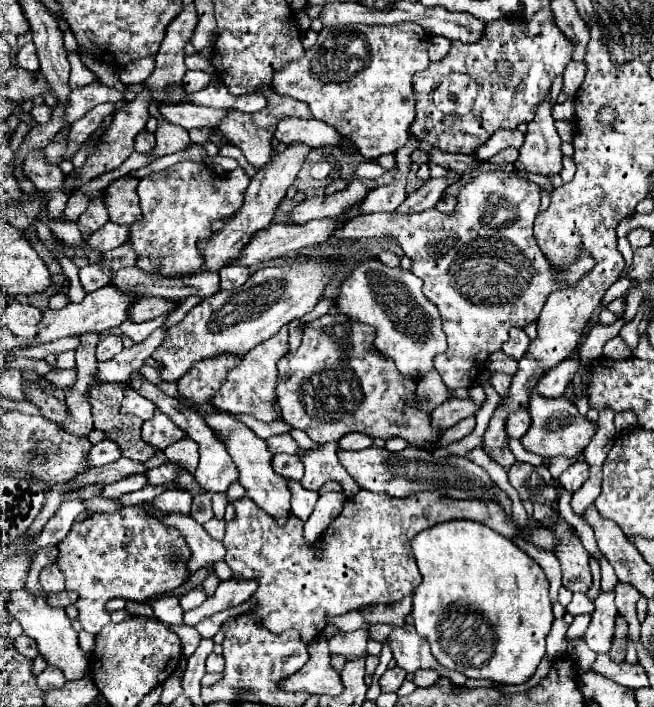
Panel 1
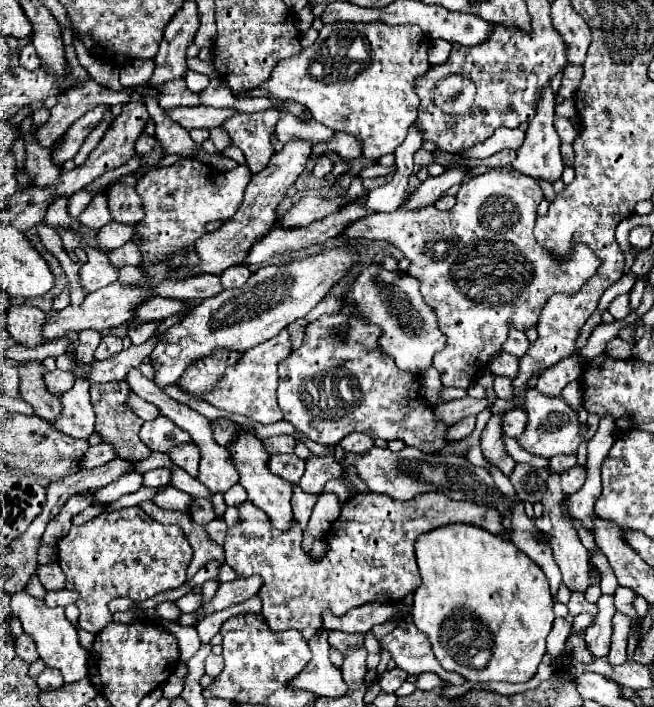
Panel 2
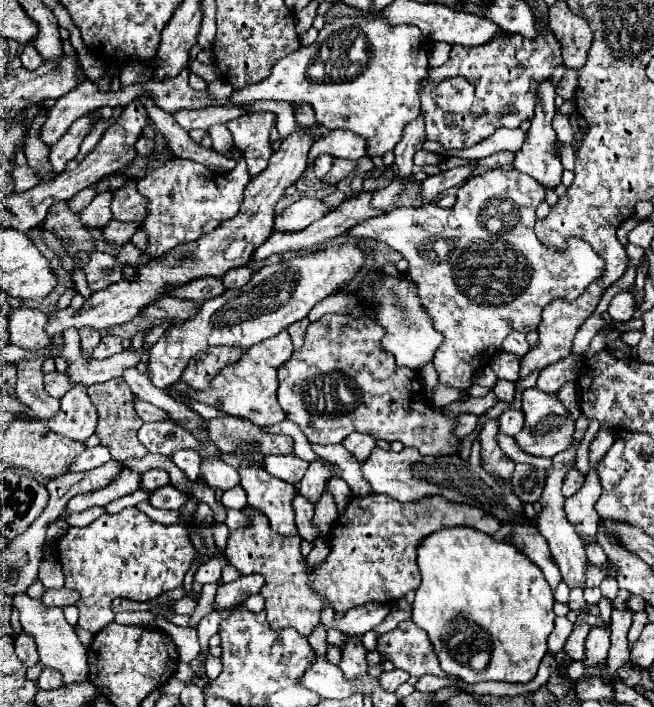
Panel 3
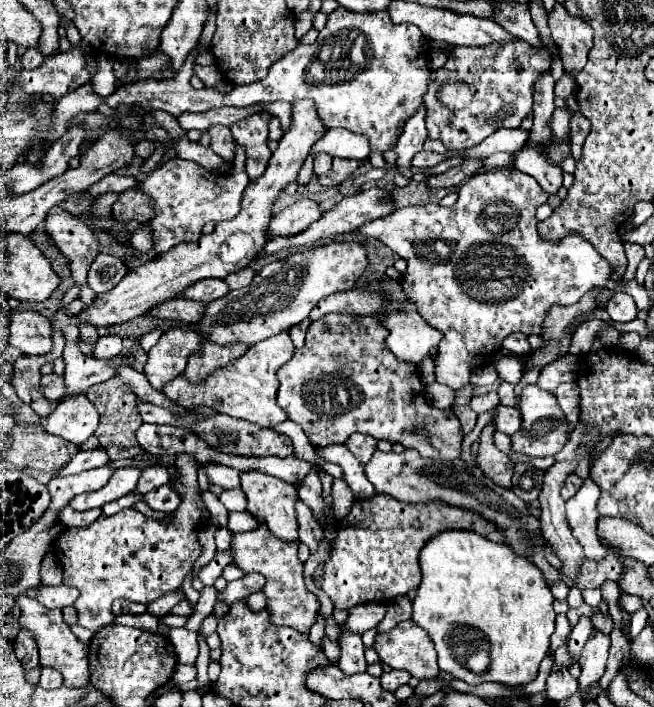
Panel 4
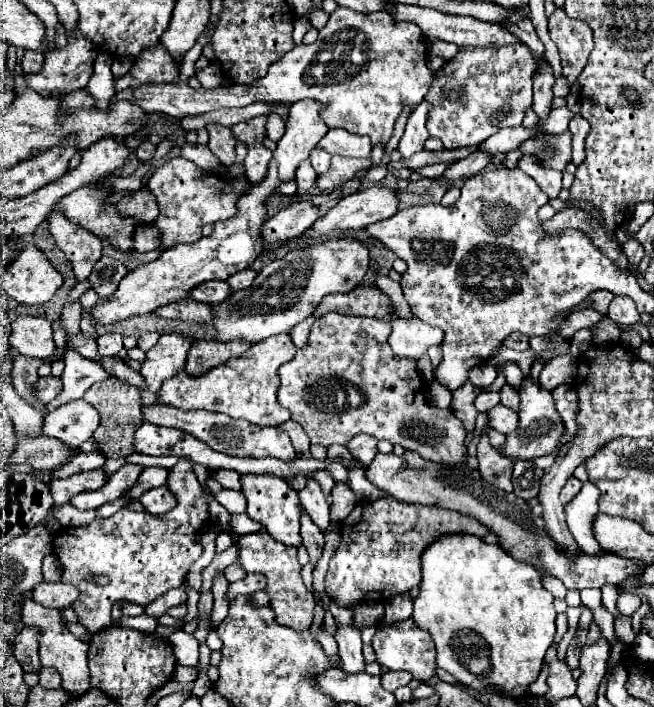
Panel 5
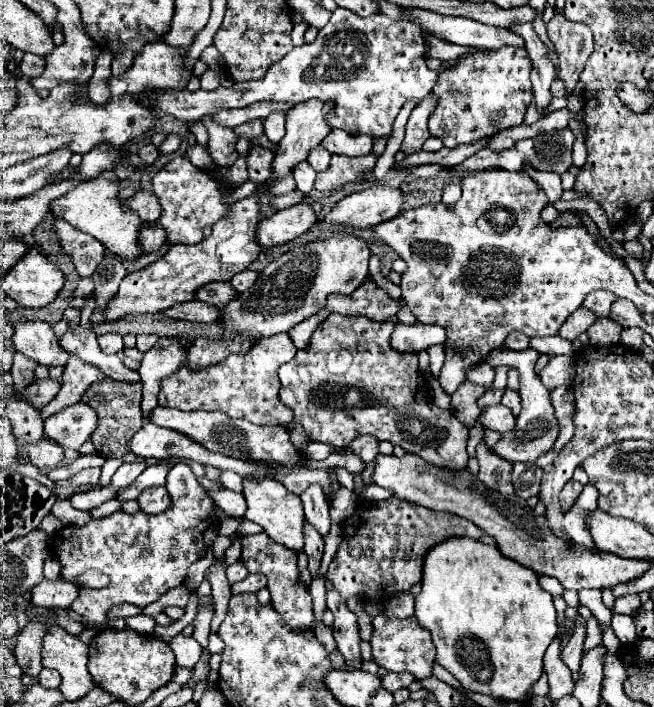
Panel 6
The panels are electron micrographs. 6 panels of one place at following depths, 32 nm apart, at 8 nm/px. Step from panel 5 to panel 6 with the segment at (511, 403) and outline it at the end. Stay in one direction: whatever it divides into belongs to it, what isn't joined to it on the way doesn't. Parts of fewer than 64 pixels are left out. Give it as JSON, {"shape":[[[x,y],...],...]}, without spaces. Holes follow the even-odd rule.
{"shape":[[[506,388],[506,390],[504,390],[502,404],[504,404],[504,406],[508,406],[514,414],[520,414],[520,396],[518,396],[514,390],[510,390],[510,388]]]}

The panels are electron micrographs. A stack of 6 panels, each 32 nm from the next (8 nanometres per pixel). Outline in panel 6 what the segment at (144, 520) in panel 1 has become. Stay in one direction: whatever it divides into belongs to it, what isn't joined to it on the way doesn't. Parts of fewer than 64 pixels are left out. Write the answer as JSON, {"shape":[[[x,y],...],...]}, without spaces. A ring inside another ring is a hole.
{"shape":[[[178,462],[168,472],[166,490],[172,498],[172,508],[168,508],[162,514],[152,516],[152,514],[145,514],[142,511],[129,514],[118,510],[118,512],[114,512],[106,518],[92,520],[86,526],[64,526],[62,530],[58,530],[52,536],[52,550],[58,556],[58,562],[62,564],[60,576],[66,582],[76,582],[76,578],[80,574],[84,574],[86,570],[98,570],[98,572],[110,576],[110,584],[106,588],[86,588],[86,586],[80,588],[80,596],[70,606],[76,614],[86,618],[94,626],[108,626],[108,610],[114,604],[128,602],[128,604],[136,604],[136,606],[144,608],[144,606],[156,602],[170,588],[176,588],[176,586],[184,584],[190,564],[196,562],[204,554],[204,550],[206,550],[204,532],[210,526],[214,526],[214,512],[212,512],[214,500],[200,486],[200,482],[196,480],[194,472],[190,470],[190,466],[186,462]]]}

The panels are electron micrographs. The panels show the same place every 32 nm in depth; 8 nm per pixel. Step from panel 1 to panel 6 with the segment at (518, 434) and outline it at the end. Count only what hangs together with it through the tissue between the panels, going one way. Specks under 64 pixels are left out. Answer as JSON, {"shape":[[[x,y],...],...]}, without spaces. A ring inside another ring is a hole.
{"shape":[[[496,404],[490,408],[484,408],[480,414],[480,420],[486,428],[490,430],[498,430],[498,432],[510,432],[512,428],[516,428],[516,416],[512,414],[510,408]]]}

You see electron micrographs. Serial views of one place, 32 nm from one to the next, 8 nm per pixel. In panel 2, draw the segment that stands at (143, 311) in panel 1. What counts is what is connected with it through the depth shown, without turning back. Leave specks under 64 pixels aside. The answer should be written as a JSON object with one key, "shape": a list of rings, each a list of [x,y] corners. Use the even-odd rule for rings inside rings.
{"shape":[[[154,296],[154,298],[148,298],[140,310],[136,310],[136,320],[140,320],[140,322],[160,320],[160,318],[168,318],[180,310],[184,310],[184,302]]]}

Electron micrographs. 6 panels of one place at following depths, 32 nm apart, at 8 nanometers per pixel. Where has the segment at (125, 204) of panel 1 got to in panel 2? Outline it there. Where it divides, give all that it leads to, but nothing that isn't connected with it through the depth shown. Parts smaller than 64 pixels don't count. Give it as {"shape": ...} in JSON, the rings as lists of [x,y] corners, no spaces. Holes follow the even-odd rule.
{"shape":[[[128,174],[106,190],[108,208],[114,222],[136,224],[138,220],[142,220],[144,210],[142,210],[142,200],[136,192],[136,182],[138,178],[134,174]]]}

